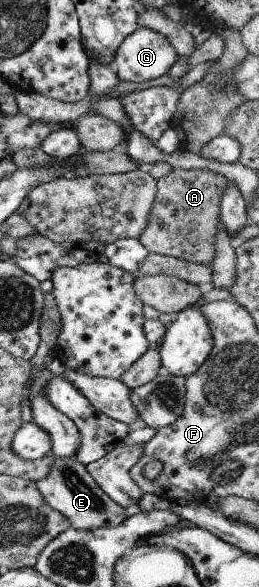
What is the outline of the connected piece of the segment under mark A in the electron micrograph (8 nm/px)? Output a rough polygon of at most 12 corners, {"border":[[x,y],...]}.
{"border":[[208,169],[155,181],[148,253],[210,265],[220,196]]}

